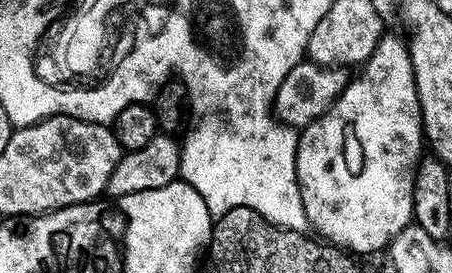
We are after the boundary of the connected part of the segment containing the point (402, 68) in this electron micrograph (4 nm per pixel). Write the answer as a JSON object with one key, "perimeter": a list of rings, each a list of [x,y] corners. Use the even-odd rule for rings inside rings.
{"perimeter":[[[390,34],[383,35],[382,40],[364,64],[366,76],[359,80],[351,79],[346,89],[338,95],[338,99],[320,118],[316,118],[306,128],[301,129],[298,137],[298,153],[296,154],[296,174],[298,175],[298,189],[300,198],[304,202],[306,223],[311,229],[315,228],[317,235],[323,241],[345,250],[350,254],[356,252],[378,252],[387,247],[390,241],[396,238],[405,227],[408,227],[414,218],[413,182],[415,169],[419,165],[420,157],[424,152],[424,133],[422,131],[422,107],[418,101],[418,91],[414,85],[414,67],[410,61],[410,46],[405,39],[397,40]]]}

